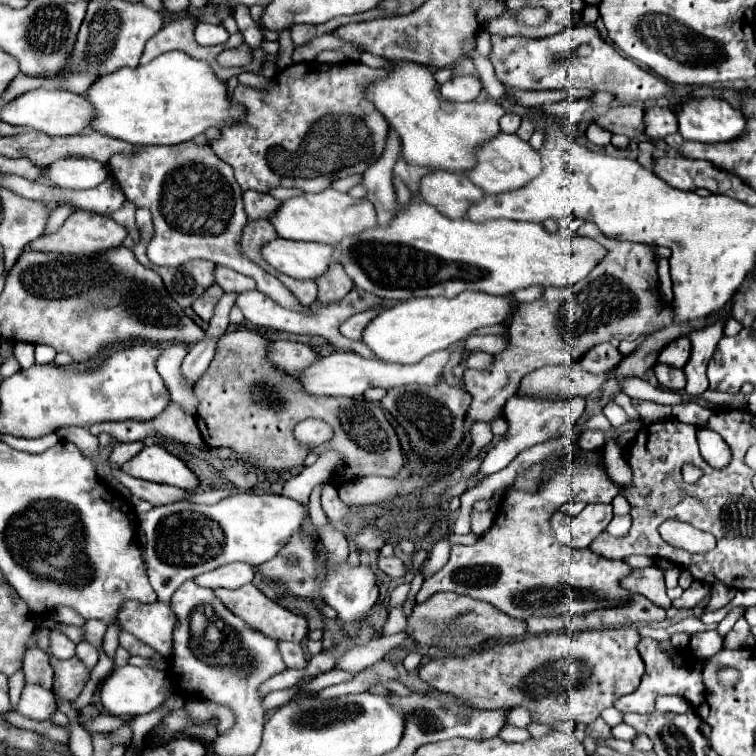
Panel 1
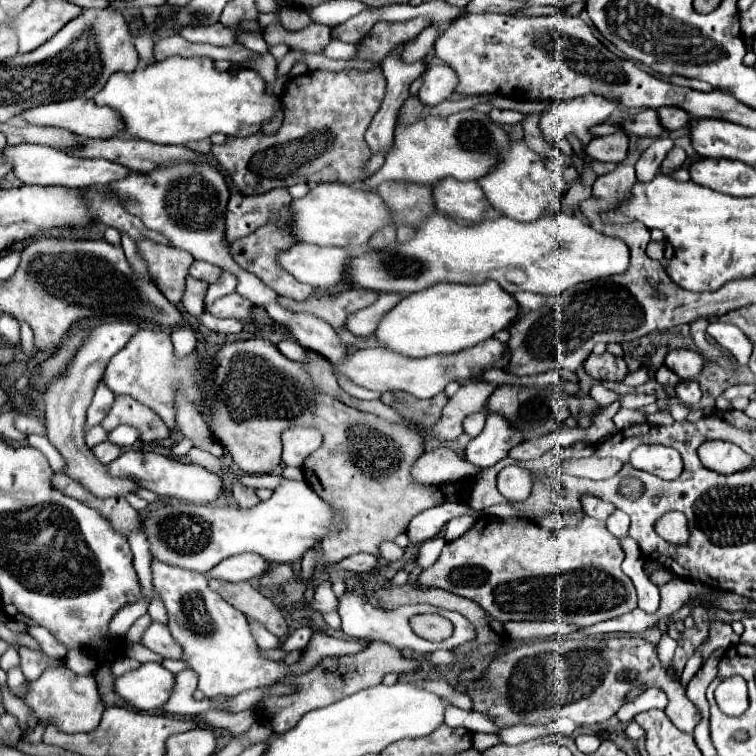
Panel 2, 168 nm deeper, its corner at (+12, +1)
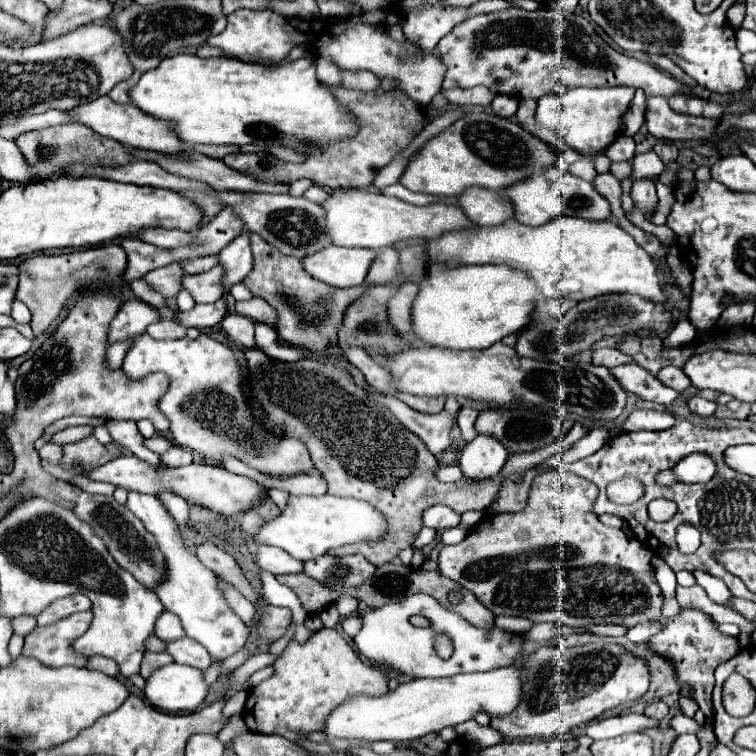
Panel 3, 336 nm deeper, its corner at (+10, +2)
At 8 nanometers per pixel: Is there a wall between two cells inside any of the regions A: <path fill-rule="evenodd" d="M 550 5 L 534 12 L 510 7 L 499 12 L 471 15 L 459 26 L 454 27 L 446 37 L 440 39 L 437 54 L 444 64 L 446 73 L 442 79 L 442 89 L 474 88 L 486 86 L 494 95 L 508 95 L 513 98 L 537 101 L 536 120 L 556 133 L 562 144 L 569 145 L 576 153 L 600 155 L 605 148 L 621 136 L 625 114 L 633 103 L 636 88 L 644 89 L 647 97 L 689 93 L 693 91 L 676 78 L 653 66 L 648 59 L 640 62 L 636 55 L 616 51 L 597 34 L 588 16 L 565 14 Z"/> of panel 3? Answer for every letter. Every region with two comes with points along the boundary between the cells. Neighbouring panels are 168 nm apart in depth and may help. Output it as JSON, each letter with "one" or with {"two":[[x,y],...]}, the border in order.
{"A":{"two":[[635,88],[624,84],[579,86],[561,93],[547,93],[536,100]]}}

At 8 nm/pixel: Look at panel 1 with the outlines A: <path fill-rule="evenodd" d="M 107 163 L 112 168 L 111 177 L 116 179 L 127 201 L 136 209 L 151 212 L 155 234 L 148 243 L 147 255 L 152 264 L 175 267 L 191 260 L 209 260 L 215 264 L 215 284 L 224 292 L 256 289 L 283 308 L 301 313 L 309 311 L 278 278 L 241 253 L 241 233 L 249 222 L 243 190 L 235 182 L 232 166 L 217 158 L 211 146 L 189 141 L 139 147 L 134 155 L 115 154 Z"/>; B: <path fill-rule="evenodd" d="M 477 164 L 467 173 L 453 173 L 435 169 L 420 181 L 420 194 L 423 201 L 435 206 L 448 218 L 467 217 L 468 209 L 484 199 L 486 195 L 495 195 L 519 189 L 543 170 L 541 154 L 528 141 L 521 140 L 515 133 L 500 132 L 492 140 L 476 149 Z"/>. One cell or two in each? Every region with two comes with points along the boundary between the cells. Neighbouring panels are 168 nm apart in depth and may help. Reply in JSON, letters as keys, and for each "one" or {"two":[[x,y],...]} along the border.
{"A":{"two":[[215,265],[221,264],[244,273],[253,280],[256,288]]},"B":{"two":[[466,173],[465,175],[486,194]]}}

